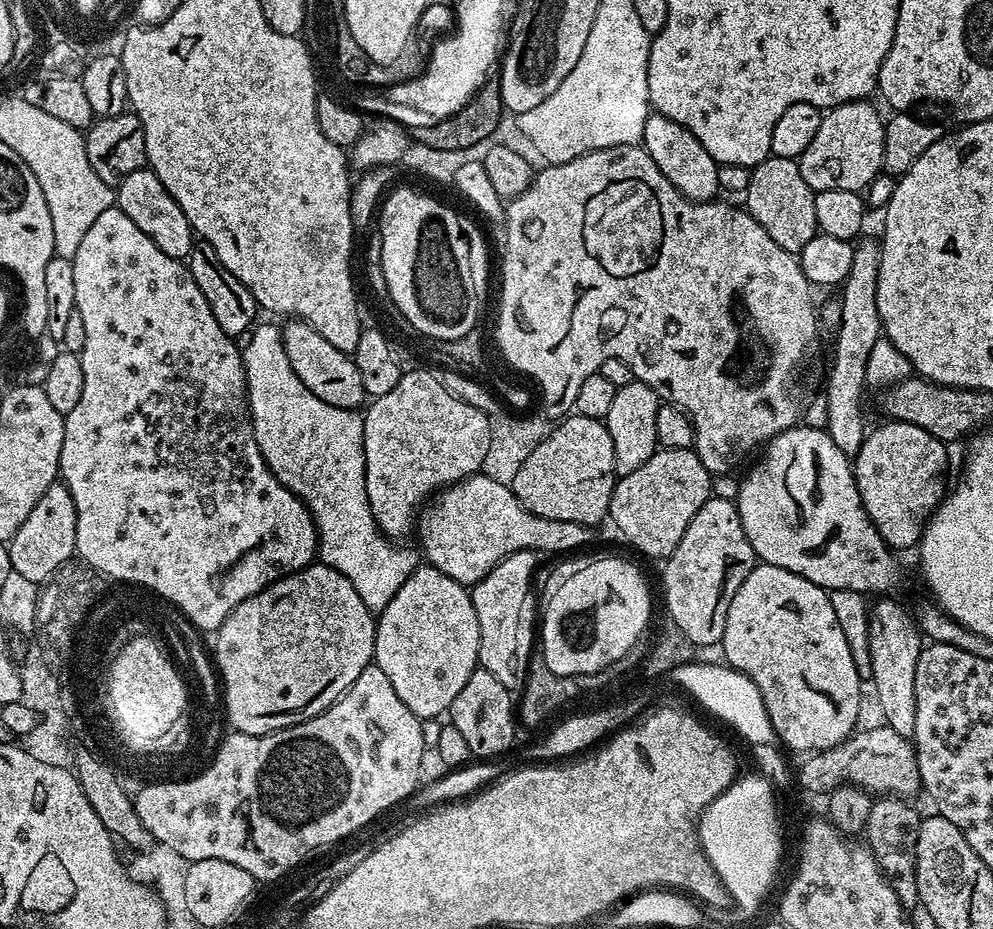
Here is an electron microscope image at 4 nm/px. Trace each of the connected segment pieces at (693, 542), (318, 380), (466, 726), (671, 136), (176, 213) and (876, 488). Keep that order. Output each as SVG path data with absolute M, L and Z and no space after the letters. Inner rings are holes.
M714 494L704 505L702 510L698 510L698 514L694 514L694 518L690 518L690 526L686 526L686 534L682 534L682 542L678 542L678 546L663 561L664 567L664 604L668 607L671 623L678 626L678 630L682 630L682 634L686 634L686 638L693 646L700 644L704 648L708 648L711 644L719 645L724 639L724 627L726 626L726 614L730 610L730 602L734 598L734 594L738 590L738 586L742 586L742 582L746 582L746 574L750 574L750 570L756 567L758 561L754 554L754 546L750 546L750 538L746 538L746 530L742 530L742 520L738 518L738 510L735 503L731 499L728 500L720 494Z
M292 318L285 324L288 325L283 325L282 335L286 358L290 358L294 374L302 378L302 386L306 386L310 394L322 398L322 402L330 402L330 406L359 409L359 404L363 405L366 397L355 359L347 352L334 350L334 346L330 346L330 342L326 342L326 338L318 334L318 330L314 330L304 321Z
M477 666L466 678L466 686L458 690L458 698L448 707L447 719L454 730L462 733L466 746L470 746L473 757L496 758L499 752L504 752L512 744L518 729L518 716L514 711L514 696L490 670Z
M649 113L643 126L642 147L654 159L658 170L661 170L662 174L665 174L671 184L688 200L702 202L717 197L719 165L703 149L698 138L685 127L679 126L668 116Z
M147 166L134 170L134 174L126 174L115 193L115 207L120 208L122 214L126 214L126 218L130 218L130 222L134 222L134 226L138 226L138 230L142 230L142 234L146 234L146 238L150 238L150 242L162 250L162 254L187 261L188 255L192 253L194 233L186 214L182 214L182 206L174 202L170 190L162 186L158 174L154 174Z
M901 420L883 422L884 424L876 427L873 431L871 429L865 435L858 454L852 460L853 472L863 508L870 520L874 522L878 534L882 536L889 548L896 552L902 552L906 548L912 547L913 549L919 543L925 520L944 497L940 478L948 464L947 448L949 447L945 441L934 437L929 431L923 430L922 427L913 423Z

